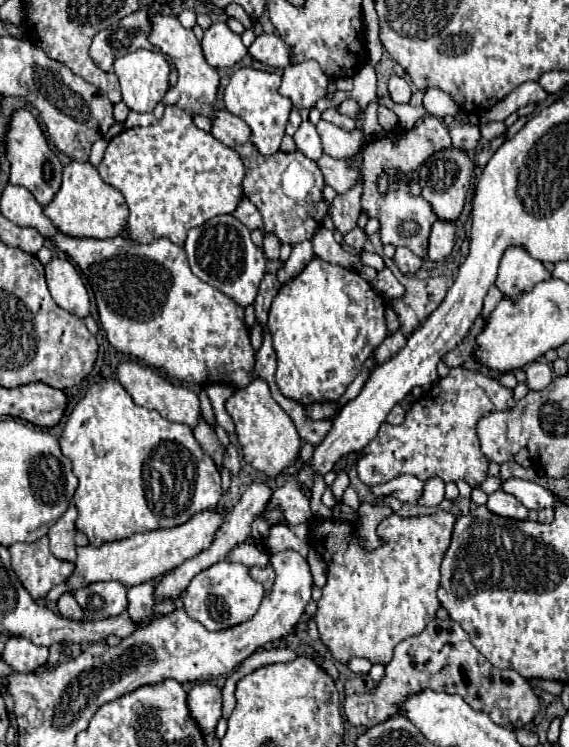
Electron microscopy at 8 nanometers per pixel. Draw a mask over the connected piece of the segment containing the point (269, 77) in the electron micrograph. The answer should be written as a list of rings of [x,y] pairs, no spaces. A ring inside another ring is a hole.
[[[241,67],[231,75],[229,85],[225,87],[225,93],[223,93],[225,109],[229,113],[241,117],[249,125],[251,143],[257,147],[257,151],[261,155],[273,155],[279,151],[281,139],[285,135],[285,123],[287,123],[289,111],[293,107],[287,97],[279,95],[279,91],[277,91],[279,85],[281,85],[281,75],[277,75],[277,73]]]

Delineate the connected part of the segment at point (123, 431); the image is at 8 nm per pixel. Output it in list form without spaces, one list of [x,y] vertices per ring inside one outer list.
[[[117,379],[93,383],[85,397],[75,405],[59,437],[61,451],[71,459],[73,473],[79,479],[75,507],[79,511],[77,529],[83,531],[91,545],[127,539],[135,533],[185,523],[191,515],[213,509],[221,501],[221,475],[213,459],[201,449],[193,431],[185,423],[163,419],[157,411],[139,407]]]

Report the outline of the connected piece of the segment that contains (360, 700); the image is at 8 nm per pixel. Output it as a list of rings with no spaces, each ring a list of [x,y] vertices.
[[[431,619],[421,635],[403,639],[393,653],[393,659],[385,665],[385,677],[373,691],[363,695],[351,695],[343,703],[343,715],[351,725],[373,727],[387,717],[403,713],[403,701],[423,689],[435,689],[437,693],[461,695],[475,711],[491,715],[497,725],[519,731],[533,721],[539,711],[539,699],[533,693],[527,679],[519,677],[513,669],[493,667],[469,641],[469,635],[459,623],[451,619]]]

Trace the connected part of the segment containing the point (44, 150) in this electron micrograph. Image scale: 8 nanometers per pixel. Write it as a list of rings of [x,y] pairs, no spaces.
[[[19,107],[11,115],[9,129],[5,133],[3,145],[5,145],[7,161],[11,163],[11,167],[9,167],[9,183],[25,187],[39,201],[39,205],[45,207],[61,187],[63,165],[55,157],[55,153],[49,149],[47,139],[45,139],[43,131],[41,131],[41,125],[37,123],[37,119],[33,117],[33,113],[27,107]]]

